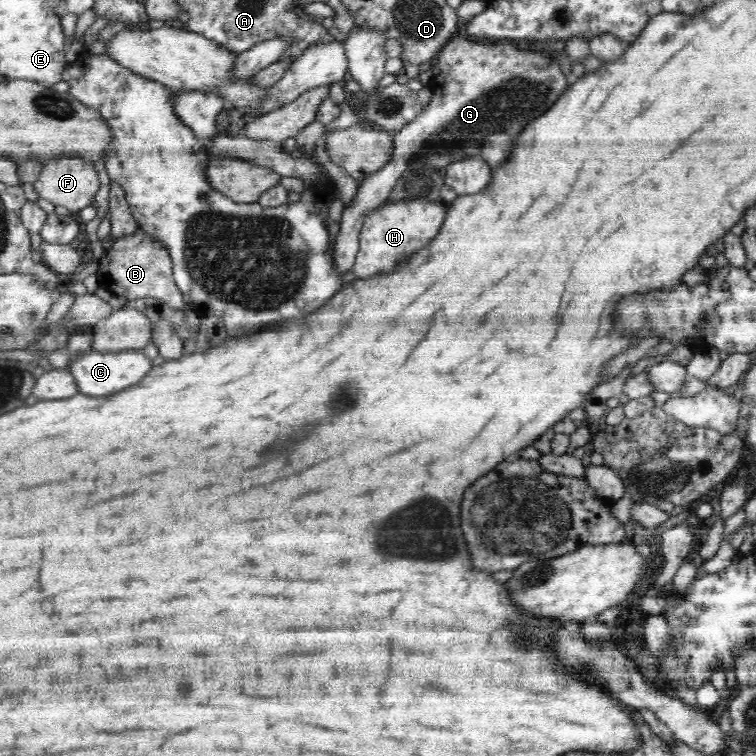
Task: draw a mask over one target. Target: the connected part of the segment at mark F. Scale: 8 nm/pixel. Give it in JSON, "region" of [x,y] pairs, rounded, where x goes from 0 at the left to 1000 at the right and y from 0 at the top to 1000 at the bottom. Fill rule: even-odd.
{"region":[[[85,206],[74,213],[58,214],[53,234],[44,241],[52,261],[60,262],[73,272],[86,272],[94,280],[102,282],[122,270],[124,257],[132,249],[132,237],[123,217],[114,209]]]}

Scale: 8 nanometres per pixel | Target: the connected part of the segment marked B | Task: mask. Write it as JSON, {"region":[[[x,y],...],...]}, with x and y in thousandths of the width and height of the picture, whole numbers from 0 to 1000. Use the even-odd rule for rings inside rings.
{"region":[[[185,302],[180,310],[167,315],[151,315],[148,327],[130,344],[128,366],[131,378],[152,392],[165,392],[169,398],[180,394],[206,394],[224,402],[228,409],[241,410],[245,390],[230,373],[228,340],[217,324],[209,323]]]}

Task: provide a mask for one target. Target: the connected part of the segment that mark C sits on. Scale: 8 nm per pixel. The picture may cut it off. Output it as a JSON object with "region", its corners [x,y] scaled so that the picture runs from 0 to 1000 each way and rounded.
{"region":[[[189,462],[156,466],[122,463],[107,474],[99,475],[99,479],[91,484],[91,489],[101,503],[101,511],[106,520],[116,521],[116,524],[143,524],[143,521],[151,521],[169,511],[183,508],[188,500],[194,497],[201,485],[201,475],[193,471]]]}

